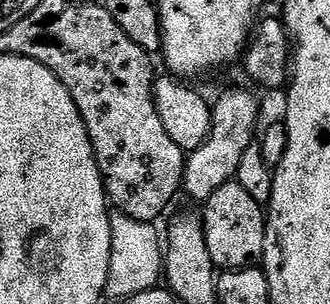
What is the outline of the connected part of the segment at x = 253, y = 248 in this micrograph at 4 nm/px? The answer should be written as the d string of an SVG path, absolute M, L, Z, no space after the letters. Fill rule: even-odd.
M236 180L228 181L215 195L204 202L205 241L211 259L221 271L247 269L256 266L265 255L266 210Z

